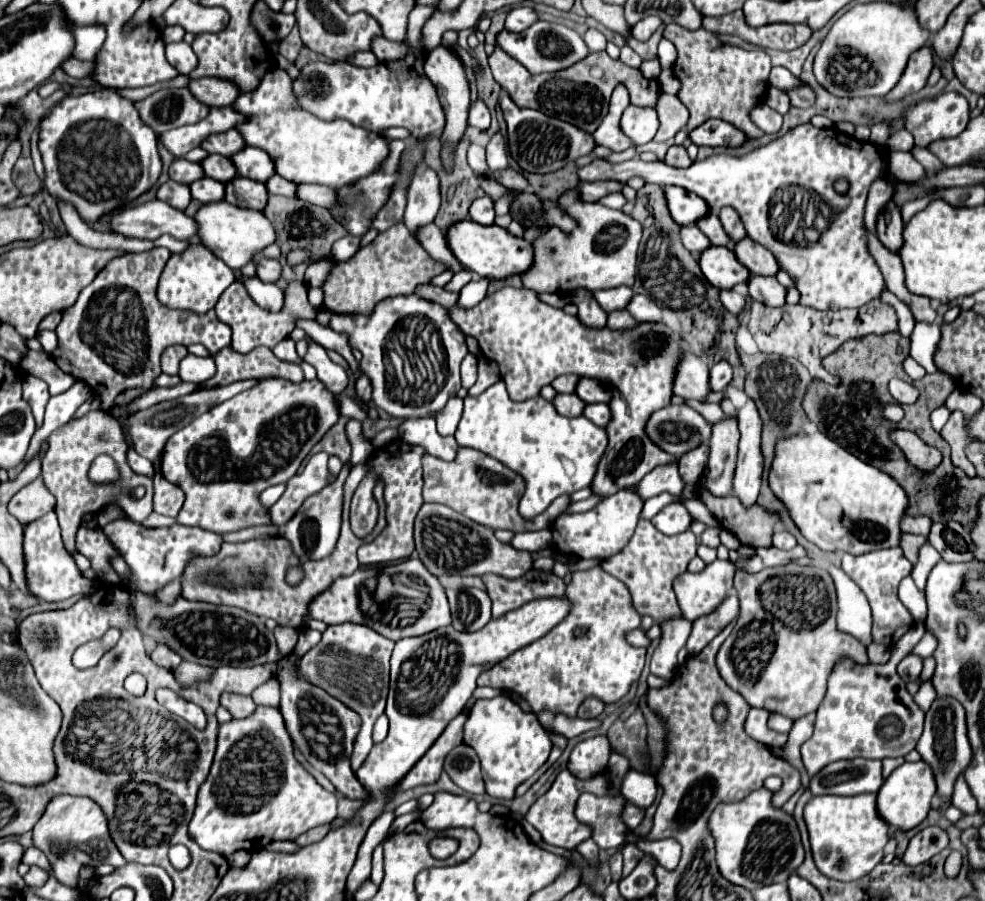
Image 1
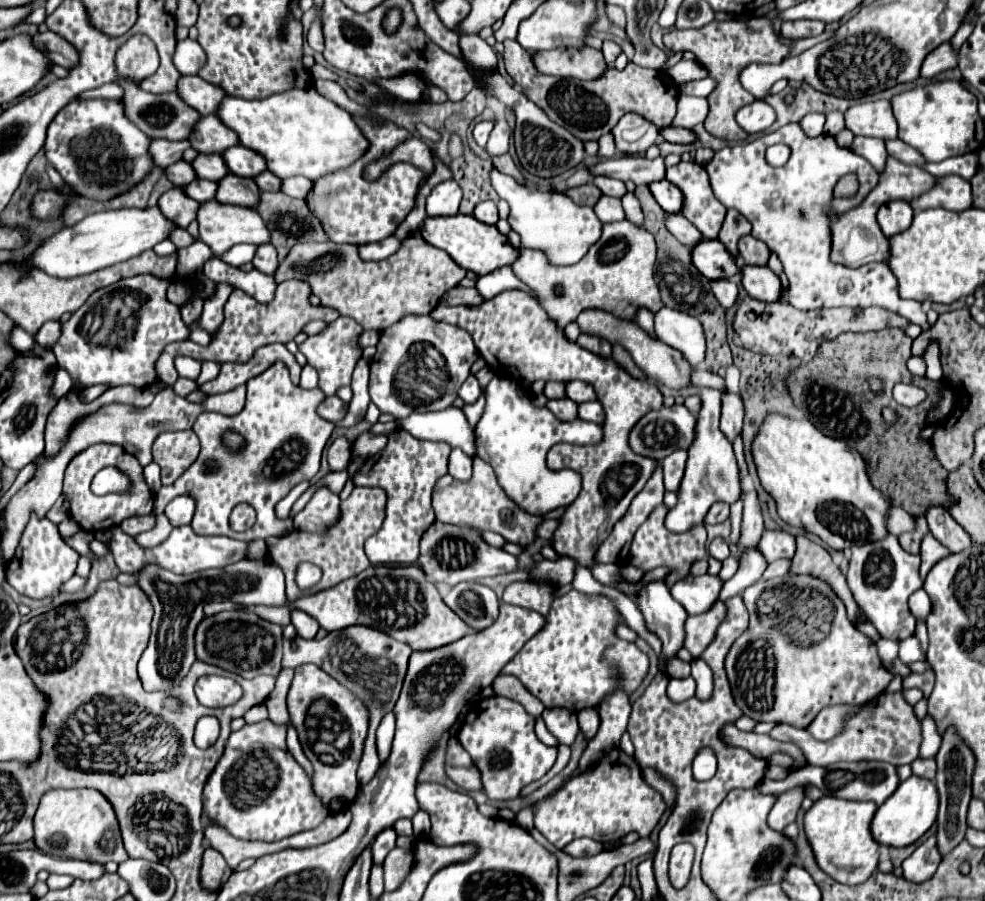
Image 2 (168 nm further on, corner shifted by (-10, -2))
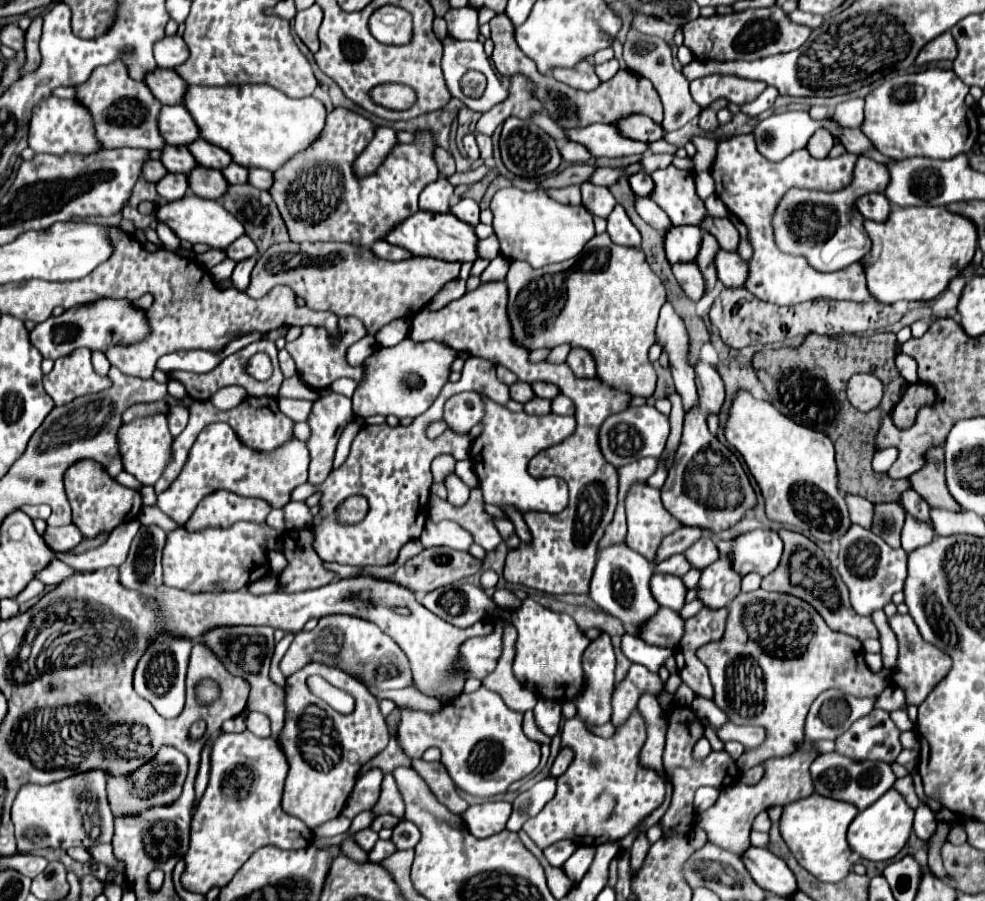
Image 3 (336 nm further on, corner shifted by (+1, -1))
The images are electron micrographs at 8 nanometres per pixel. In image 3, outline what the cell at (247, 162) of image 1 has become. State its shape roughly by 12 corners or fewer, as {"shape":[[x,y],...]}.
{"shape":[[204,139],[192,141],[188,151],[198,165],[224,169],[232,161],[224,149]]}

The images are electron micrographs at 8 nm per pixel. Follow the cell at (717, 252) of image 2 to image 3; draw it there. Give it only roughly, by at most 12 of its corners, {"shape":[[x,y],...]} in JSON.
{"shape":[[696,225],[670,227],[664,251],[670,263],[698,255],[702,229]]}

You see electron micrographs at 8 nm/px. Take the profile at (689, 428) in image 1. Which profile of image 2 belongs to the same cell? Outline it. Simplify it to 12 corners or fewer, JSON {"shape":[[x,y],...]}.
{"shape":[[685,404],[645,414],[631,430],[637,454],[689,450],[697,416]]}

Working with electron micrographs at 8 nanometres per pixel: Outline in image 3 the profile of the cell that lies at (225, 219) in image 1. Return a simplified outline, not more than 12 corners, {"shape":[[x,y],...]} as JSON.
{"shape":[[192,193],[162,203],[156,221],[182,241],[226,249],[242,223]]}

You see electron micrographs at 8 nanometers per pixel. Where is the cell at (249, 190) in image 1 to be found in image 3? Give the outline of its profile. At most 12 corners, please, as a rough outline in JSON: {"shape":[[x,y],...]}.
{"shape":[[196,165],[186,177],[190,191],[218,199],[228,187],[218,169]]}

